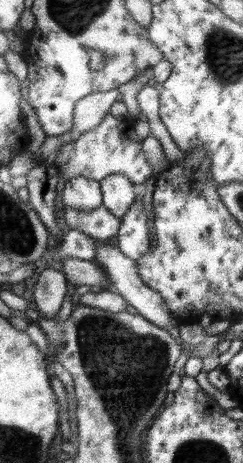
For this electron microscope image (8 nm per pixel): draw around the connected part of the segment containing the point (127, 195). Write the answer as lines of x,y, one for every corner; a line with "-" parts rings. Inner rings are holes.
123,174
108,175
100,181
100,188
102,189
102,206
117,219
123,219
136,196
132,181

